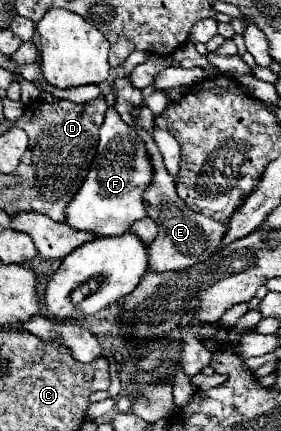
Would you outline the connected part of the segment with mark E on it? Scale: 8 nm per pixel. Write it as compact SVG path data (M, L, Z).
M140 129L140 137L144 137L144 143L148 145L148 153L152 157L152 165L156 167L156 177L152 179L150 189L144 193L144 199L152 205L152 209L148 211L148 217L154 219L154 223L158 225L158 237L152 241L148 249L150 267L154 267L154 271L158 273L182 271L210 259L210 255L216 251L216 245L220 243L220 237L224 237L226 223L218 223L200 213L192 213L192 209L188 209L188 205L184 205L184 201L178 197L174 181L162 163L162 155L154 139L144 129Z

